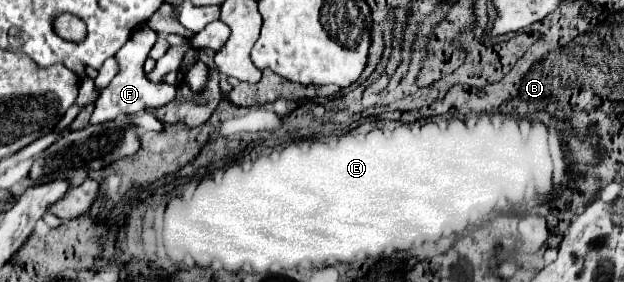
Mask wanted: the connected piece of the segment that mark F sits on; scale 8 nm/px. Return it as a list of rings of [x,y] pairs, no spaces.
[[[143,27],[131,35],[131,41],[127,41],[127,45],[123,45],[123,49],[119,49],[117,61],[121,65],[121,71],[109,83],[109,87],[105,87],[101,91],[101,97],[95,103],[95,111],[93,111],[89,123],[111,121],[111,119],[117,119],[119,115],[143,115],[149,109],[159,109],[159,107],[175,101],[177,85],[155,85],[155,83],[147,81],[147,77],[145,77],[143,63],[149,55],[149,49],[155,45],[155,41],[157,41],[157,33],[149,27]]]

